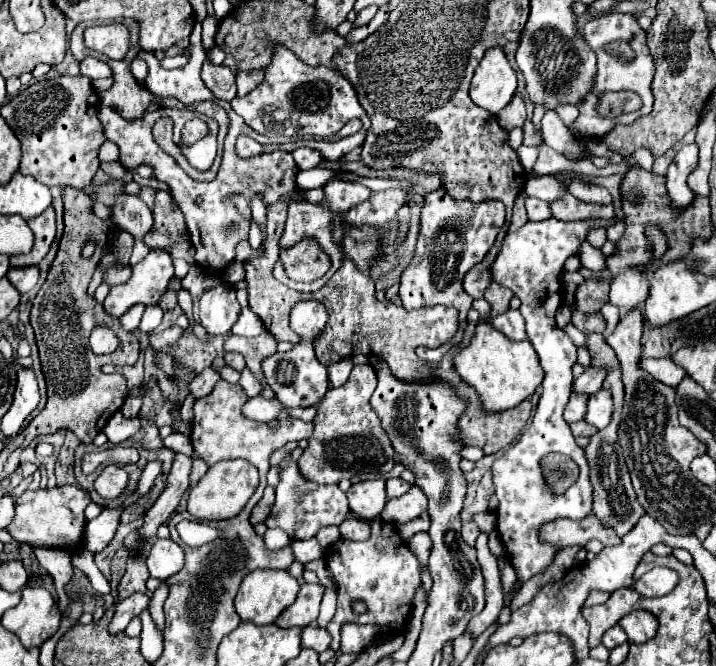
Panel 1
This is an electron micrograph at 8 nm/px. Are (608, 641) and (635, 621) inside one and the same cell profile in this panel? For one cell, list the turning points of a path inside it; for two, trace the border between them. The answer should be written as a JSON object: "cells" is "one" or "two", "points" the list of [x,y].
{"cells":"two","points":[[616,624],[620,625],[622,627],[622,630],[627,634],[627,641]]}

